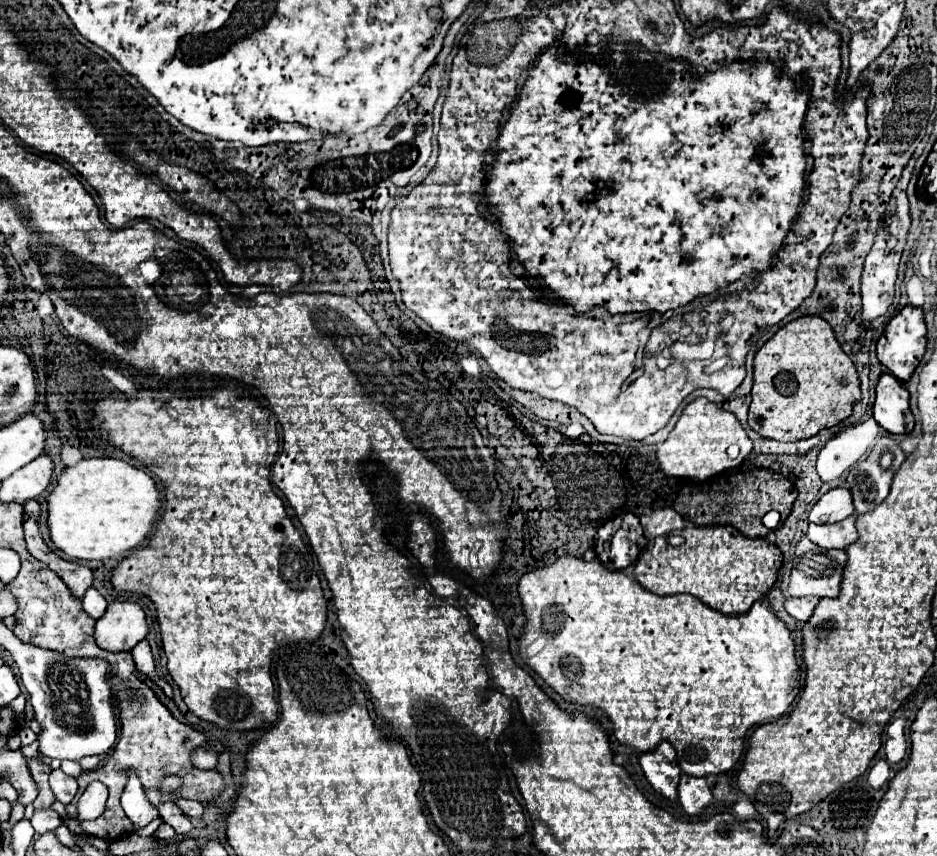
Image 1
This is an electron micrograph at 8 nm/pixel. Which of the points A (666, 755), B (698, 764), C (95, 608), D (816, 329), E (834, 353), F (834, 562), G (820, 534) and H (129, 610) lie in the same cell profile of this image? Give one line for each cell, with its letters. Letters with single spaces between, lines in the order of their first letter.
A
B
C
D E
F
G
H

